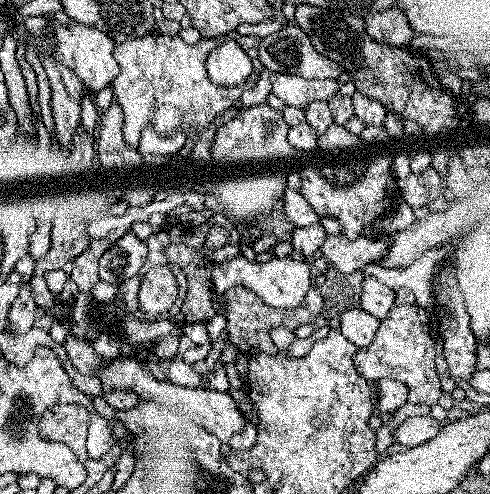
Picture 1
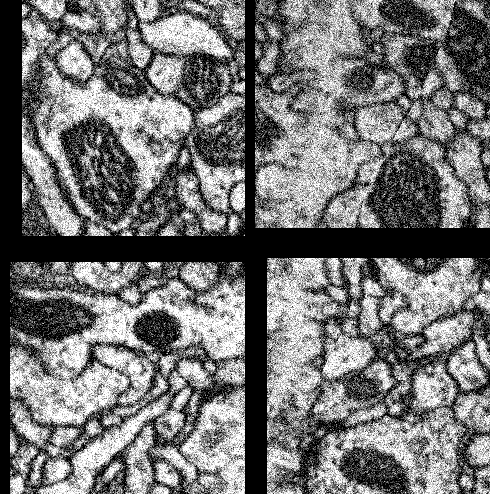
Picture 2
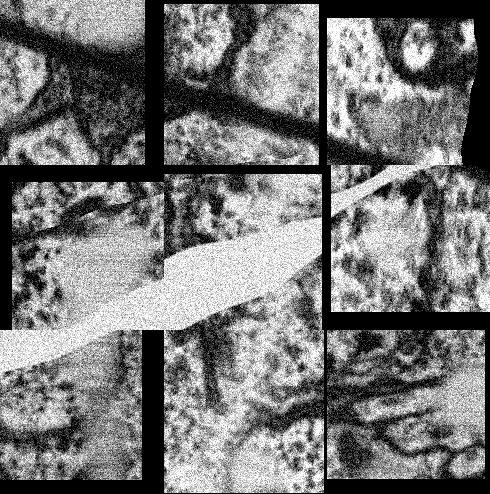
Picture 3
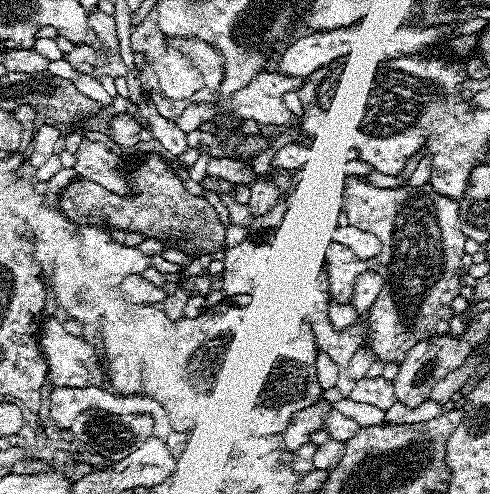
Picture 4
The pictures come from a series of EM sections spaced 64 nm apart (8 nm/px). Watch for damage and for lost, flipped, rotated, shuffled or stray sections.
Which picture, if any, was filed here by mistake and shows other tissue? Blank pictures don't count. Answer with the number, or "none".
3

